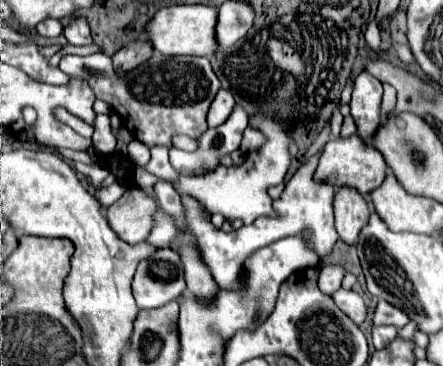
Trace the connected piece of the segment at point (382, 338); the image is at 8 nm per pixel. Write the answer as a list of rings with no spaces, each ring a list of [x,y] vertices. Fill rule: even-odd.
[[[381,325],[381,327],[373,329],[373,345],[375,345],[375,349],[387,347],[395,337],[397,337],[397,327],[395,325]]]

